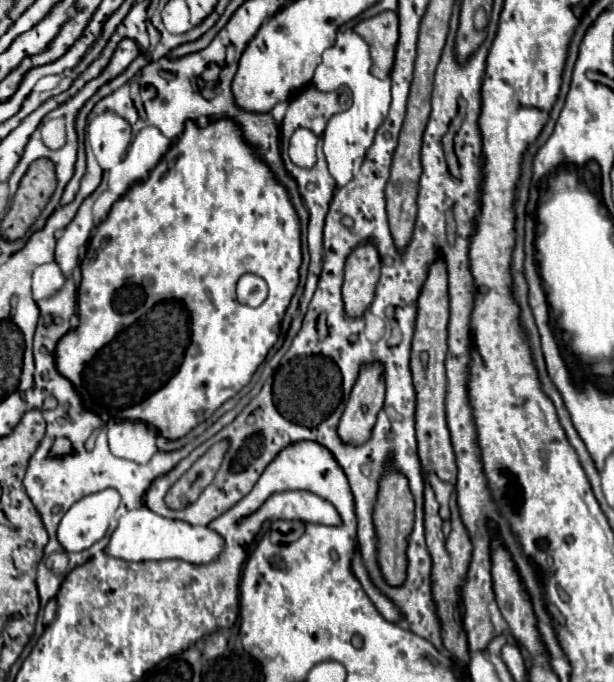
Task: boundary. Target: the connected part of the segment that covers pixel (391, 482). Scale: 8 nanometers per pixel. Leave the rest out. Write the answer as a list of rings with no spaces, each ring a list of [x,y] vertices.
[[[388,468],[380,482],[380,492],[378,492],[376,510],[374,510],[374,524],[378,532],[378,562],[386,580],[394,586],[402,584],[406,578],[404,552],[406,552],[406,538],[412,530],[412,522],[414,522],[414,500],[408,490],[408,480],[396,468]]]

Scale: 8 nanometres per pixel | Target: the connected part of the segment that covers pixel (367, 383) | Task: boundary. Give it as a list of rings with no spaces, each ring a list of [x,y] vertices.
[[[380,362],[360,366],[360,374],[338,424],[338,434],[344,444],[362,444],[370,438],[384,404],[384,390],[384,366]]]

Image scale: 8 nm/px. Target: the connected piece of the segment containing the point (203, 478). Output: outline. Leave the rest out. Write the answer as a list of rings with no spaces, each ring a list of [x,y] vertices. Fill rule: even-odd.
[[[222,440],[214,444],[202,458],[198,458],[192,464],[192,468],[168,490],[166,504],[176,510],[192,504],[200,496],[200,492],[214,480],[214,474],[218,472],[226,450],[228,450],[228,442]]]

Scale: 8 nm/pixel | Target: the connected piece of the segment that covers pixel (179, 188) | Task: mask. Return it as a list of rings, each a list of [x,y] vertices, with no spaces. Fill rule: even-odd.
[[[228,118],[210,122],[206,128],[198,128],[194,122],[186,122],[182,138],[180,136],[176,138],[176,142],[170,146],[170,150],[158,162],[158,166],[150,172],[150,176],[144,182],[132,186],[112,206],[108,218],[96,228],[80,266],[82,280],[78,288],[78,326],[68,334],[64,334],[60,338],[60,344],[56,344],[56,368],[66,380],[72,382],[78,396],[84,400],[82,404],[86,410],[98,414],[98,406],[100,406],[100,410],[106,412],[108,418],[112,420],[144,422],[156,428],[156,432],[166,440],[178,440],[186,436],[194,426],[208,420],[226,400],[238,394],[250,382],[256,368],[264,362],[268,350],[278,340],[284,312],[298,286],[300,262],[302,262],[300,220],[296,216],[294,206],[290,204],[288,192],[282,184],[276,182],[274,174],[260,160],[256,150],[244,142],[238,124],[234,124]],[[246,272],[264,278],[268,284],[268,298],[258,308],[244,306],[236,300],[236,282]]]

